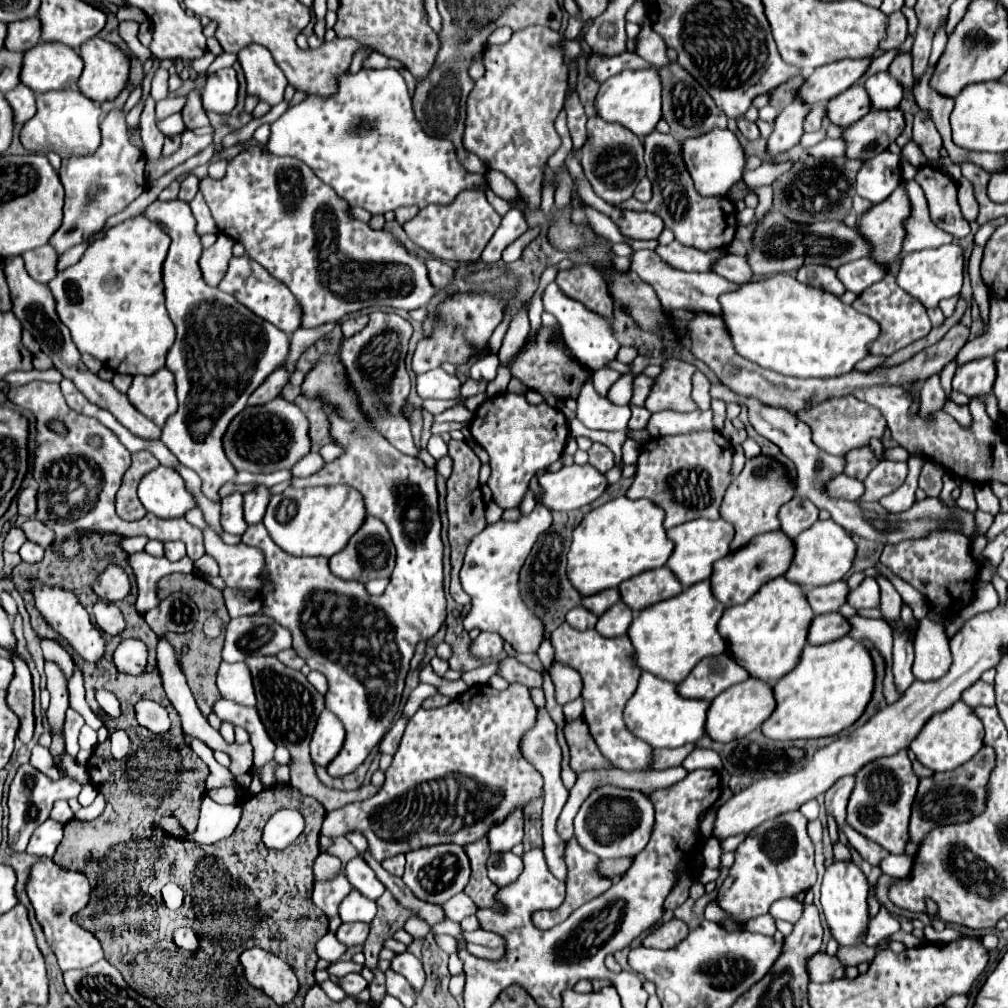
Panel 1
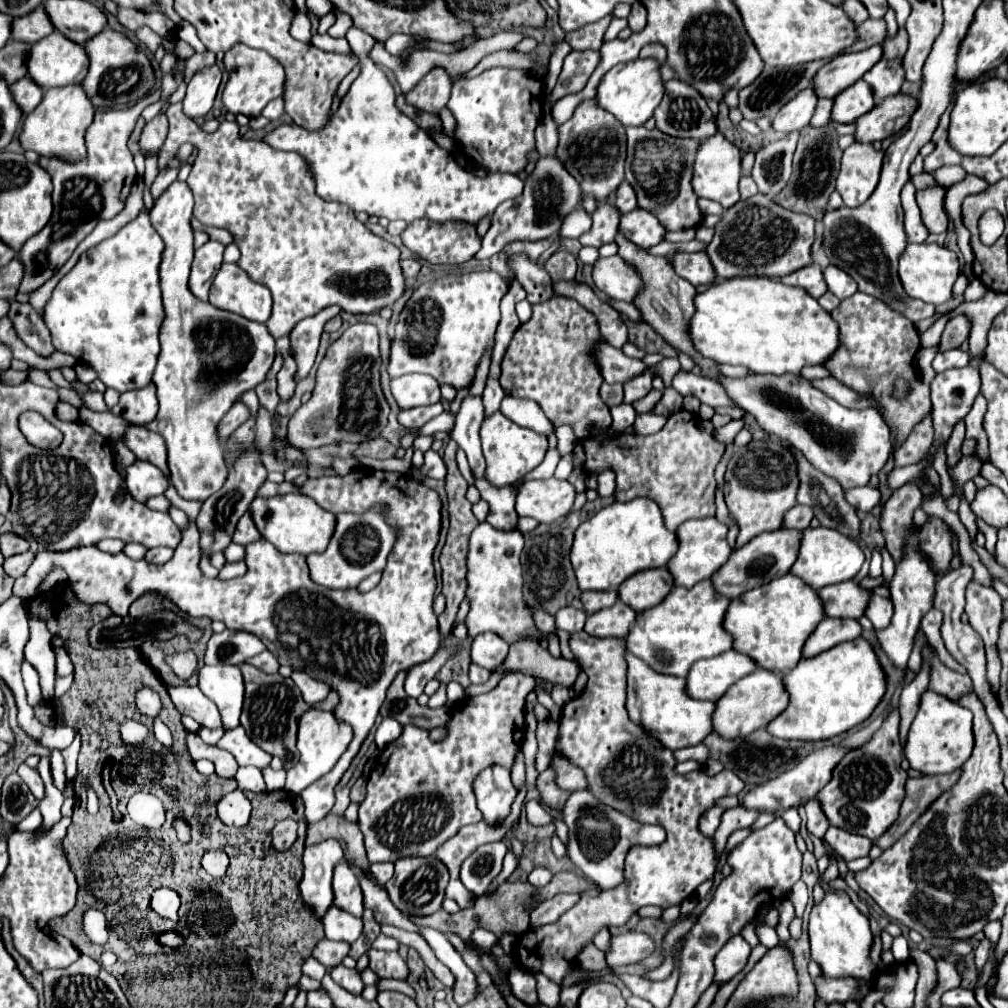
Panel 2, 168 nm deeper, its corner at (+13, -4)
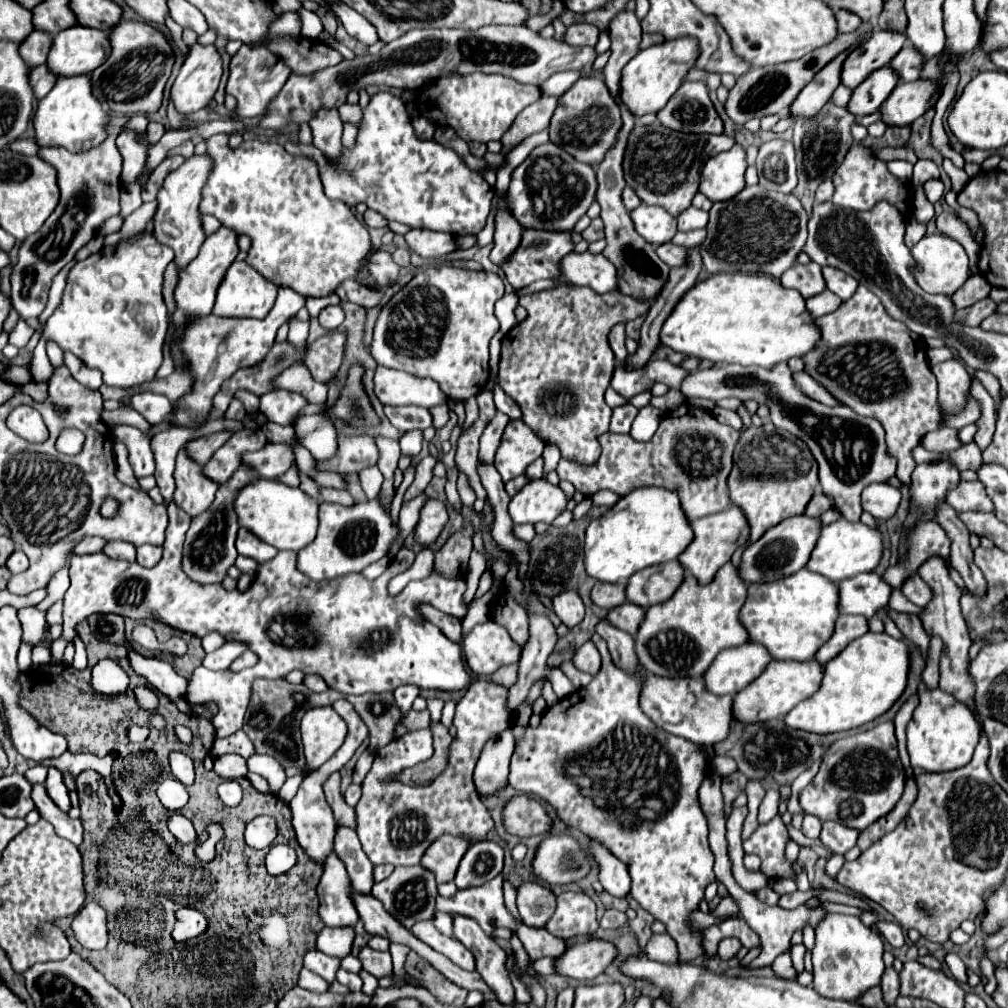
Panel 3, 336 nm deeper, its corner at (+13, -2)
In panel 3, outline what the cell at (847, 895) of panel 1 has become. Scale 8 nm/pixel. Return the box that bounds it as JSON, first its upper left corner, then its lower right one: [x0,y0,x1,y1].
[813,913,885,1001]

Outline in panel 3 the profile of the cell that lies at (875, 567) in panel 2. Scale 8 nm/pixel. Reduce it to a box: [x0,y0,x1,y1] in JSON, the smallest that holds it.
[681,363,897,521]

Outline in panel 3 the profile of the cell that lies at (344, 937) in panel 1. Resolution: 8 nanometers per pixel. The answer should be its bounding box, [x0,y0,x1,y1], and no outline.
[303,951,339,983]

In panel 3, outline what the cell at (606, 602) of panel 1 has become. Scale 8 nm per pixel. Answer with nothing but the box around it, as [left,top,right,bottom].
[591,583,627,609]

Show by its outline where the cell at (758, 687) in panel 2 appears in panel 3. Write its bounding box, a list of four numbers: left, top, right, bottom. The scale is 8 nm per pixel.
[733,661,823,723]

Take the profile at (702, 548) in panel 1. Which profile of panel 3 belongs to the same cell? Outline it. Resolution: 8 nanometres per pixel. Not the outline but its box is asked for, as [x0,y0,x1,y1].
[679,505,749,585]

